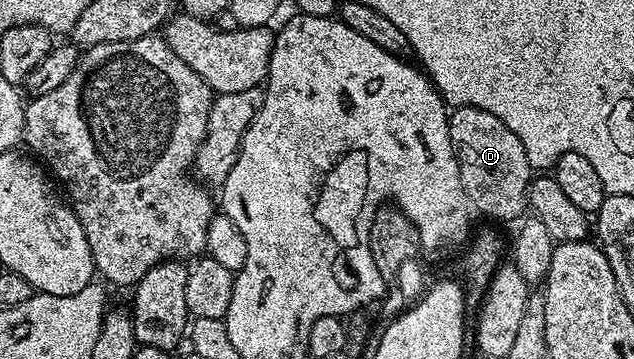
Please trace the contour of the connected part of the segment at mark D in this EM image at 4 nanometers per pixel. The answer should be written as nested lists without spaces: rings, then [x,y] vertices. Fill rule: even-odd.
[[[457,107],[448,116],[448,128],[450,129],[450,141],[456,150],[458,161],[458,173],[462,177],[462,189],[466,189],[471,210],[481,211],[485,220],[500,221],[496,219],[516,219],[523,211],[529,210],[528,188],[532,186],[534,168],[526,157],[526,149],[506,125],[494,113],[486,113],[477,107]]]

